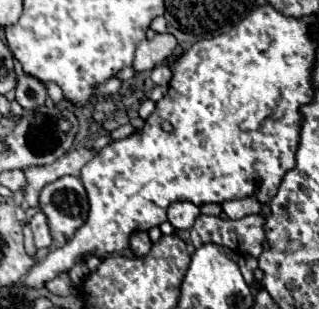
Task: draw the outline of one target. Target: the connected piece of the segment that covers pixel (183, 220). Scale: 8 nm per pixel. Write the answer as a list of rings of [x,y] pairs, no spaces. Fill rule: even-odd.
[[[181,201],[181,203],[173,203],[169,207],[167,215],[169,215],[169,223],[175,229],[191,229],[191,225],[195,223],[195,219],[199,217],[199,207],[193,205],[193,203]]]

